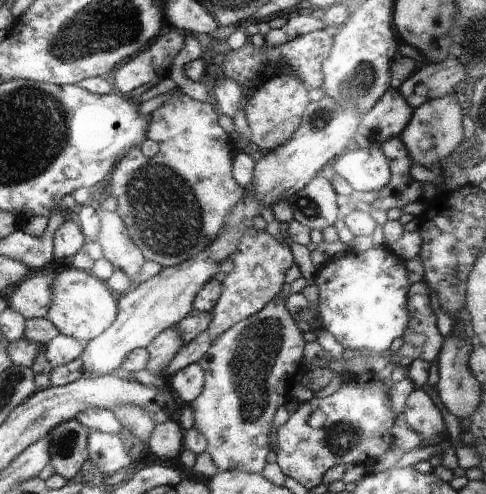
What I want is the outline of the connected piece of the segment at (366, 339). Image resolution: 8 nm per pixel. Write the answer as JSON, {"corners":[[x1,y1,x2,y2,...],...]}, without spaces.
{"corners":[[385,245,361,253,351,251,344,256,331,258,320,268,315,279,319,289,316,310,319,315,319,329,330,334,344,349,365,351,372,356,389,351,392,342,402,337,410,325,408,292,411,286,408,273,407,262,396,256,394,248]]}

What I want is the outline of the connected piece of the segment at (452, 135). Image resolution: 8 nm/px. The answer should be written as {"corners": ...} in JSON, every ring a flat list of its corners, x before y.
{"corners":[[454,94,424,102,420,108,414,110,410,123,399,138,402,140,412,163,421,164,429,168,432,164,445,159,465,139,463,134,464,111,459,106]]}

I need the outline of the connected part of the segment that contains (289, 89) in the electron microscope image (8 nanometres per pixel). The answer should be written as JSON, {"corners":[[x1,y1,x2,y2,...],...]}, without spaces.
{"corners":[[274,76,245,98,246,119,252,132,252,140,262,153,275,150,292,139,292,134,299,130,306,106,311,102,309,92,300,80,293,76]]}

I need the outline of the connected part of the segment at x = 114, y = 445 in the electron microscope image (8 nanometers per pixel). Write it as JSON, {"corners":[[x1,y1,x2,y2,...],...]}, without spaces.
{"corners":[[89,430,86,436,86,450,92,464,105,477,128,468,134,461,124,450,120,434,104,434]]}

